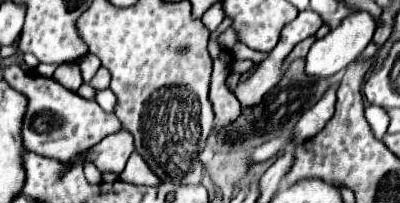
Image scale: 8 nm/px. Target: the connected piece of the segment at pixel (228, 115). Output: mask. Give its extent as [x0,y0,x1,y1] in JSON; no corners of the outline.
[209,53,241,129]

